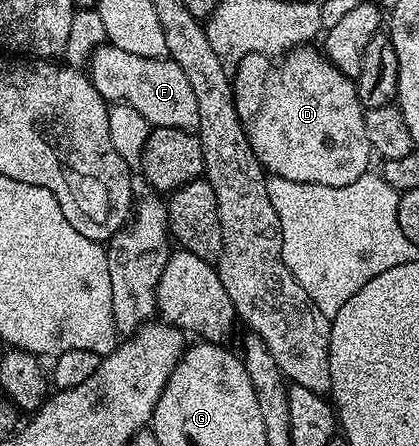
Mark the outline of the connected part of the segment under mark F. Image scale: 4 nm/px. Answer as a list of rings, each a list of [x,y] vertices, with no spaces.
[[[102,46],[92,52],[87,64],[87,75],[104,100],[139,110],[139,114],[143,114],[143,118],[147,118],[153,128],[197,131],[199,106],[191,91],[191,82],[187,82],[187,74],[179,70],[175,61],[159,56],[127,54],[118,52],[112,46]]]

